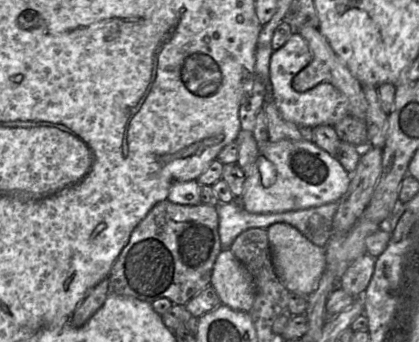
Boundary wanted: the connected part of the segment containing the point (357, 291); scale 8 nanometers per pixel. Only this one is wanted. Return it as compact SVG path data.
M365 254L353 261L339 280L339 286L349 295L362 298L374 272L375 259Z

